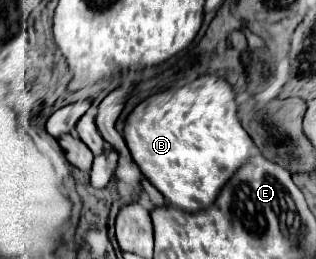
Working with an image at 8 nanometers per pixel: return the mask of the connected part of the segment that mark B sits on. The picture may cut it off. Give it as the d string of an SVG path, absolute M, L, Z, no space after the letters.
M201 75L201 77L197 77L195 81L191 81L191 83L183 85L183 87L179 87L179 89L175 89L175 91L171 91L171 93L163 93L163 91L161 91L161 93L151 95L149 99L145 99L143 103L139 103L139 105L127 115L127 119L125 119L125 129L123 129L123 137L125 137L125 143L127 143L129 151L131 151L133 161L135 161L135 163L139 165L139 169L143 171L145 179L147 179L171 205L175 205L175 207L179 207L179 209L183 209L183 211L189 211L189 213L201 211L201 209L209 207L209 205L215 201L217 193L219 193L221 187L229 181L229 177L237 171L237 167L241 167L241 165L249 159L249 149L253 147L251 137L247 135L247 131L241 127L241 123L239 123L239 119L237 119L235 91L233 91L233 87L231 87L223 77L219 77L219 75Z

